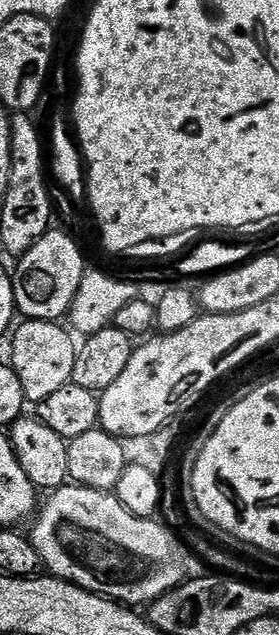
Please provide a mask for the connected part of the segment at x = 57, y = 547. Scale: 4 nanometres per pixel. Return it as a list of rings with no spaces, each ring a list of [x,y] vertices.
[[[67,484],[47,498],[50,499],[41,503],[33,519],[34,531],[29,531],[28,537],[42,558],[43,567],[53,577],[63,578],[88,592],[112,598],[130,608],[145,607],[187,581],[188,573],[178,563],[183,551],[174,531],[154,518],[141,518],[128,512],[128,508],[120,504],[117,493]]]

